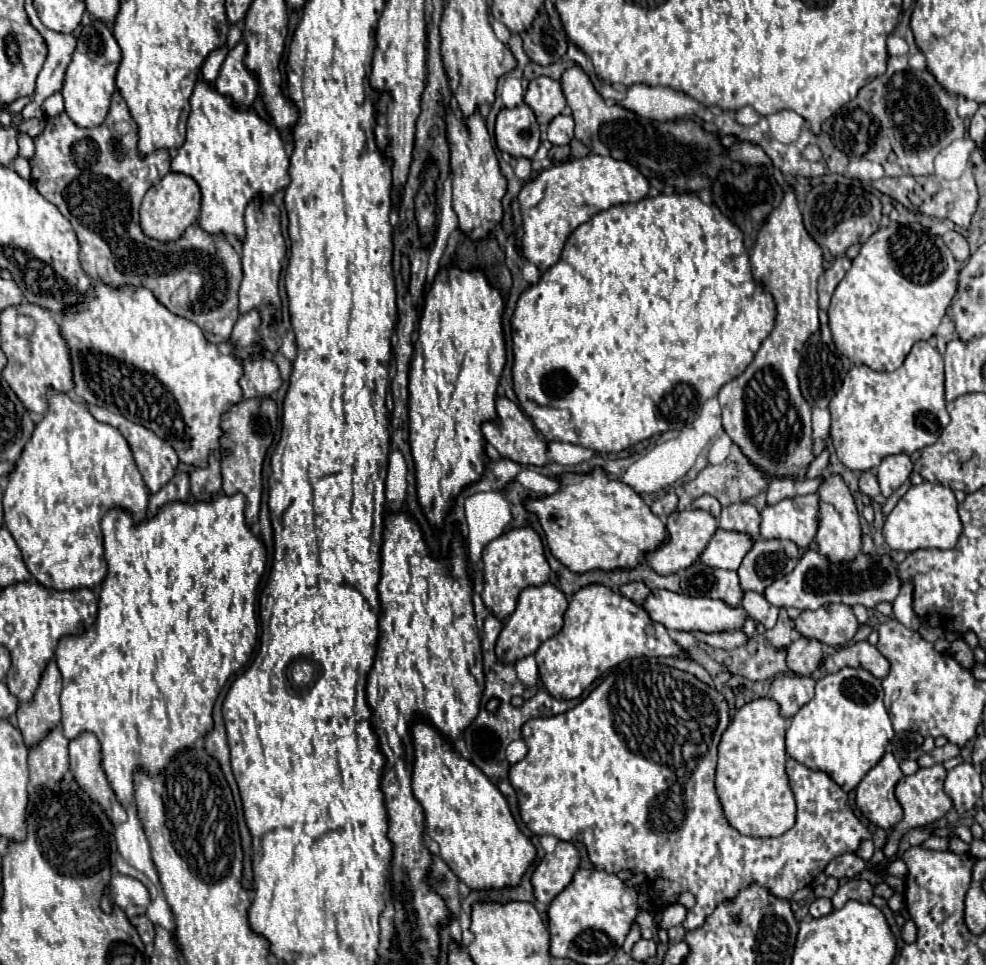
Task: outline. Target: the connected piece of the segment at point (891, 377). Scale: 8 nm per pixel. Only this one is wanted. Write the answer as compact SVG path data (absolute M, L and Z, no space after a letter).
M918 341L912 351L908 353L902 367L898 367L892 373L878 373L866 365L852 367L840 387L840 391L830 401L830 413L832 413L832 445L836 449L838 459L854 469L854 471L868 471L880 465L880 461L886 455L906 453L912 455L914 451L924 449L926 445L932 445L938 441L942 429L950 423L946 401L944 401L944 361L936 347L932 347L928 341Z

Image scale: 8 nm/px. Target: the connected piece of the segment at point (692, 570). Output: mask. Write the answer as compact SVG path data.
M692 563L684 571L678 571L680 577L680 591L692 597L712 597L722 599L730 607L742 603L742 589L738 585L736 571L714 569L702 563Z

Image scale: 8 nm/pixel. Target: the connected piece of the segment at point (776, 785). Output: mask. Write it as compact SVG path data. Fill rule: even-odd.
M754 699L736 709L718 747L716 793L730 827L748 837L778 837L796 819L796 803L784 771L786 721L780 717L778 703Z

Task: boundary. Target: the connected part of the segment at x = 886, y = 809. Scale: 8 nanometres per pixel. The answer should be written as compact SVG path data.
M886 753L876 767L856 787L856 805L862 815L876 827L888 831L902 819L902 807L894 795L902 771L892 753Z

